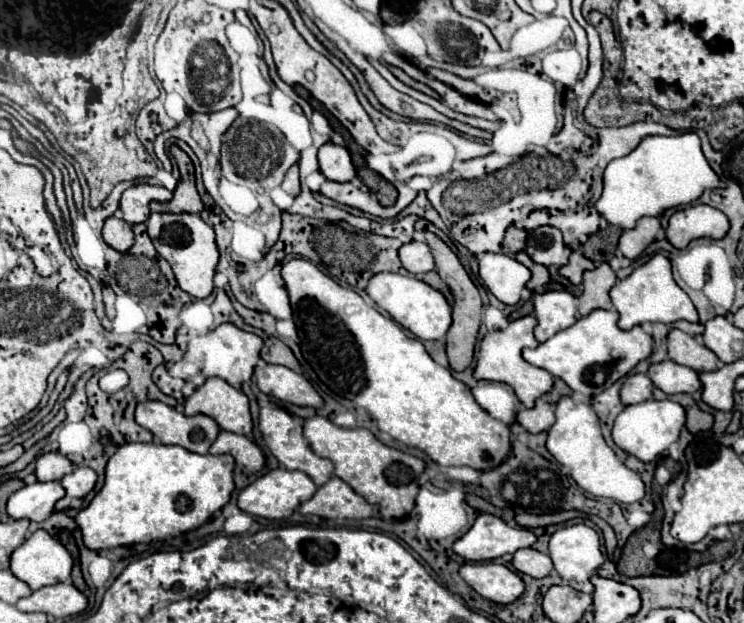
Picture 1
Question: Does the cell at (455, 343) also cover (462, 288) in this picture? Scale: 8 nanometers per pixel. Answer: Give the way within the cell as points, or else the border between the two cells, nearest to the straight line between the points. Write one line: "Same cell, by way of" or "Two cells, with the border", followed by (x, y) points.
Same cell, by way of (462, 315)

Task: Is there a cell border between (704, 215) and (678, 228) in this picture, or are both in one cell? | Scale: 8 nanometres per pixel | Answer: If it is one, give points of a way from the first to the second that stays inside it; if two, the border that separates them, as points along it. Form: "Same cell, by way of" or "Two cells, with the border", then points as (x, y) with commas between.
Same cell, by way of (690, 223)

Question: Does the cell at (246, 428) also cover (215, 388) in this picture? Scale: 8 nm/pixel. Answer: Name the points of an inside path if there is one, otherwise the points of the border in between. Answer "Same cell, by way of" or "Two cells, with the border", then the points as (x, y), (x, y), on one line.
Same cell, by way of (246, 419), (233, 403)

